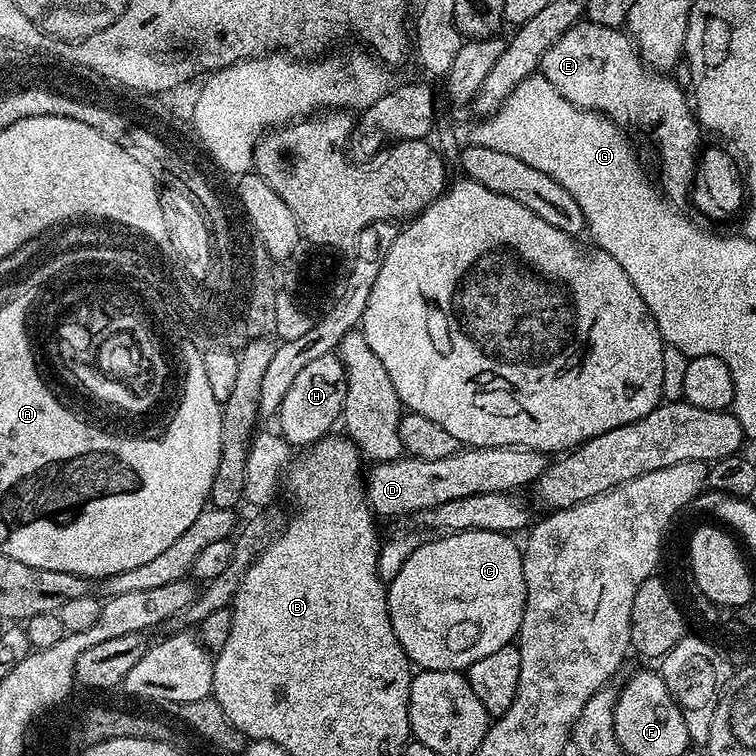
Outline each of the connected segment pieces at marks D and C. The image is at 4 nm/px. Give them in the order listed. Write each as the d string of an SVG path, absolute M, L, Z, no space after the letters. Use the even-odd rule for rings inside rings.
M494 446L493 448L461 447L449 457L431 459L409 456L407 454L398 460L373 463L372 473L366 476L368 490L368 505L372 507L377 517L383 516L412 516L430 510L434 506L442 506L442 502L454 502L454 498L470 498L470 494L490 494L491 492L510 492L524 490L527 486L535 485L536 481L546 471L550 463L549 457L532 448L516 448L515 446Z
M466 530L432 539L436 540L417 543L414 554L402 562L402 570L387 581L390 622L402 650L417 669L458 672L519 637L526 606L524 554L521 545L515 544L512 541L515 539L506 532Z

